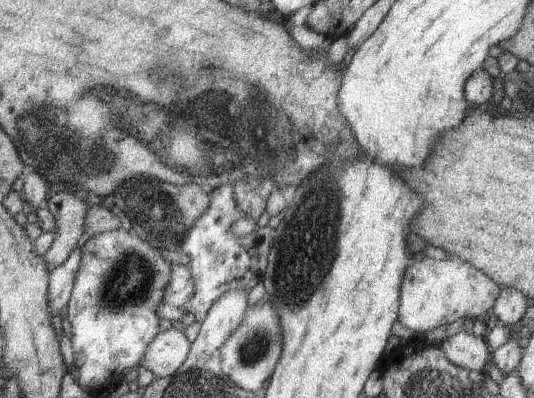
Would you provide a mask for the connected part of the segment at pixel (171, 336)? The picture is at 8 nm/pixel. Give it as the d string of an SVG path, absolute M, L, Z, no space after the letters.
M172 327L155 337L140 365L152 371L157 378L171 376L187 360L191 347L187 335Z

